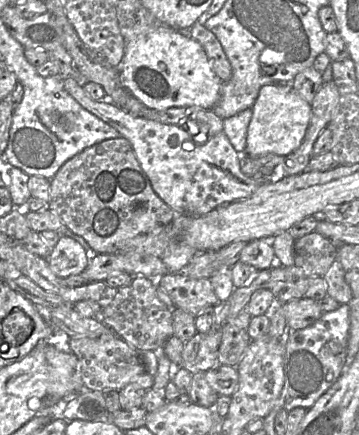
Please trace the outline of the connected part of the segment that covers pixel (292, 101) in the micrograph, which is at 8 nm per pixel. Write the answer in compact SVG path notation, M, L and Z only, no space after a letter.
M291 83L262 86L251 111L243 156L276 154L287 157L301 146L311 118L311 105L293 90Z

